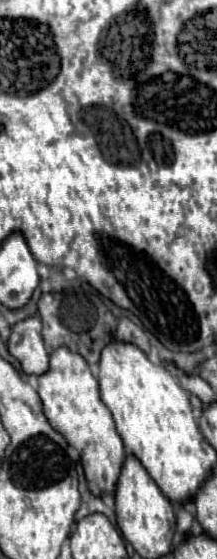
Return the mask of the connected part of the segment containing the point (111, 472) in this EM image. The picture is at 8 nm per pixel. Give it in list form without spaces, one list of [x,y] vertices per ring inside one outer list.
[[[54,349],[50,353],[50,367],[46,373],[38,375],[38,395],[44,403],[44,413],[48,421],[66,437],[66,441],[82,451],[82,465],[90,485],[90,491],[114,493],[126,449],[114,427],[110,409],[102,403],[98,381],[94,379],[86,359],[80,353],[70,353],[70,349]]]

